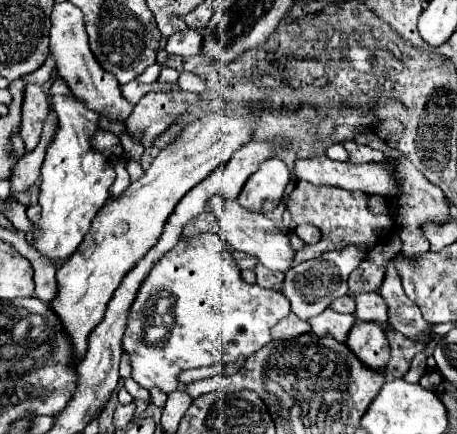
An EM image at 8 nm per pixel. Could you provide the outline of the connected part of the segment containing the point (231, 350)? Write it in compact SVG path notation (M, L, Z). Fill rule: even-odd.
M203 233L199 237L193 237L189 241L183 241L179 239L179 243L171 249L171 253L167 253L149 273L149 277L145 279L143 287L139 289L139 295L131 307L131 321L127 325L127 331L123 335L123 349L131 355L131 367L133 367L133 381L145 389L153 389L153 387L161 387L163 391L173 391L179 383L177 383L177 375L185 369L195 369L195 367L207 367L207 365L217 365L217 363L235 363L237 359L249 359L255 351L259 351L263 345L267 345L271 341L271 327L275 323L279 323L283 317L287 317L291 311L291 305L287 303L287 299L279 293L279 291L269 291L269 289L263 289L259 285L249 285L241 279L241 271L233 259L233 255L227 251L227 245L223 243L223 239L219 235L213 235L213 233ZM153 317L173 317L173 323L167 327L157 327L153 323Z

